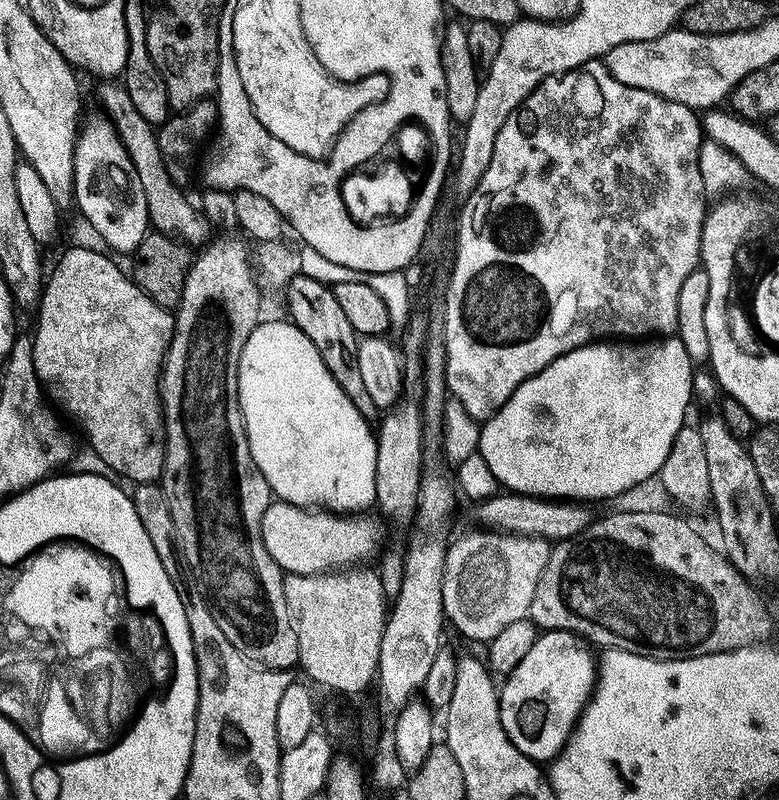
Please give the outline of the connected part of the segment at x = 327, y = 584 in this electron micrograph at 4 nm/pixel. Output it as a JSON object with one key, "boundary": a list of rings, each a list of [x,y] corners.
{"boundary":[[[356,566],[351,570],[328,571],[319,575],[288,574],[284,577],[284,597],[292,628],[298,638],[299,667],[304,668],[305,674],[309,676],[307,679],[313,685],[321,684],[329,688],[332,694],[345,692],[348,696],[356,696],[368,683],[371,685],[377,679],[379,644],[382,642],[386,619],[386,593],[379,575],[373,569],[371,572],[368,566]]]}

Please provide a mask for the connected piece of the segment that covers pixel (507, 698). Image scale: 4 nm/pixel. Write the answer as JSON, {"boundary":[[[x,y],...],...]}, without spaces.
{"boundary":[[[545,631],[499,685],[500,721],[522,754],[537,762],[551,762],[564,748],[596,686],[598,660],[591,651],[575,632]]]}

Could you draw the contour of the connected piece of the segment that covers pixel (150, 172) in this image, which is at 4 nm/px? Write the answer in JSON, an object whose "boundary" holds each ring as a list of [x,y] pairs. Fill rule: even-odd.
{"boundary":[[[104,82],[100,88],[100,104],[109,120],[116,128],[118,138],[126,146],[128,157],[136,170],[136,177],[146,194],[148,219],[155,231],[173,237],[189,246],[200,246],[209,239],[210,225],[203,212],[195,203],[192,204],[184,197],[184,192],[172,181],[168,173],[169,161],[165,160],[164,152],[160,149],[160,137],[157,129],[130,102],[130,94],[124,89],[123,83]]]}

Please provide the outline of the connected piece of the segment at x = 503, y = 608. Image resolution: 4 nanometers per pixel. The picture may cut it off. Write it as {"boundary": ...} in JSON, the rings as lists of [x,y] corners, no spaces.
{"boundary":[[[496,530],[484,532],[453,539],[448,546],[443,570],[443,608],[452,602],[454,606],[472,612],[472,635],[468,640],[476,644],[486,644],[497,637],[503,627],[529,615],[538,578],[552,557],[549,540]]]}

